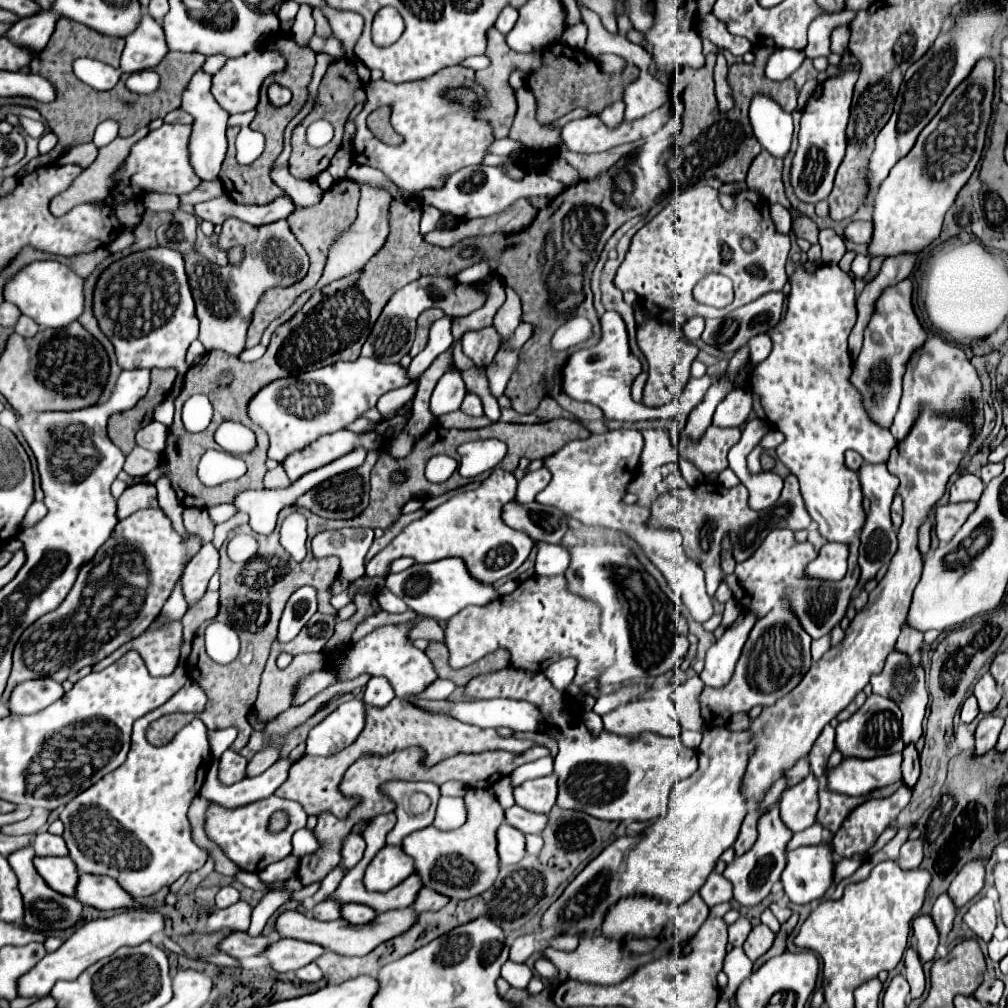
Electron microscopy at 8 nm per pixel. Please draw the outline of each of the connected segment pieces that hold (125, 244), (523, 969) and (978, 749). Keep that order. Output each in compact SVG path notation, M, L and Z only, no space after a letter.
M122 229L120 231L120 235L118 235L118 239L108 247L108 251L110 253L118 253L118 251L124 251L124 249L128 249L128 247L132 247L134 245L134 241L136 241L136 237L134 237L134 233L130 231L130 229Z
M506 961L506 965L502 967L502 977L510 983L510 987L514 987L514 989L526 989L528 983L530 983L530 979L532 979L532 971L530 971L528 965Z
M986 715L984 719L980 719L978 727L976 727L976 745L974 745L974 757L980 757L984 753L988 753L1000 735L1000 729L1004 725L1002 717L994 717L994 715Z

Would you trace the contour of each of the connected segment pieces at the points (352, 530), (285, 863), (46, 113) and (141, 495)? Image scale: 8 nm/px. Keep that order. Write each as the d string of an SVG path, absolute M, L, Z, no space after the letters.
M346 527L338 531L320 531L312 539L314 557L336 555L340 559L340 575L348 581L365 575L364 557L374 541L374 531L366 527Z
M294 855L284 857L282 861L276 861L272 865L268 865L268 869L263 869L258 873L262 881L266 883L274 883L274 881L286 881L290 877L296 877L296 869L298 869L300 859Z
M72 23L72 29L68 27L68 29L60 29L60 33L58 31L52 33L46 49L32 59L30 71L32 73L40 73L42 77L48 77L48 81L52 81L56 85L56 89L58 89L58 99L52 105L40 105L38 101L32 101L32 99L22 99L22 101L16 99L14 105L20 103L24 107L38 109L42 113L42 117L48 121L52 133L58 135L58 145L50 153L32 159L18 173L18 177L30 173L32 169L38 169L40 165L48 165L50 161L58 161L58 157L62 157L74 145L92 141L94 131L100 125L100 121L106 121L106 119L118 121L120 123L120 137L128 137L128 135L136 133L140 127L146 127L152 119L164 117L166 113L178 109L180 103L182 103L182 93L188 87L192 75L206 61L206 57L200 55L200 53L168 53L168 57L158 67L154 67L154 71L162 77L162 85L152 95L136 95L136 93L130 93L126 89L126 85L124 85L126 79L128 79L128 75L122 75L120 81L118 81L118 85L114 89L110 89L110 91L98 91L98 89L92 89L90 85L82 83L74 75L74 71L72 71L72 63L78 57L90 57L90 59L98 59L102 63L108 63L112 67L118 67L120 65L122 49L124 49L124 39L104 37L104 35L96 33L94 29L88 29L88 27L78 25L78 23Z
M148 483L132 485L132 487L126 487L126 491L118 497L118 517L120 519L140 509L148 509L148 507L158 507L154 485L148 485Z

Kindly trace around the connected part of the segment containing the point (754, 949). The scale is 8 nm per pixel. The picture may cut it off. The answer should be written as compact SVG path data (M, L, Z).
M758 925L750 931L746 943L744 943L744 953L752 963L756 963L774 943L774 933L766 925Z

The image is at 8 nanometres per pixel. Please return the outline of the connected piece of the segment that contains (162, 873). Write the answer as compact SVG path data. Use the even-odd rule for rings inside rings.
M188 679L182 689L178 689L164 705L156 707L148 715L140 717L134 723L132 729L132 745L128 751L128 759L116 773L108 773L108 777L102 777L96 785L80 793L80 797L74 797L70 805L60 813L60 819L64 823L64 841L70 851L72 861L76 863L80 873L90 873L90 875L108 875L116 879L128 893L132 893L136 899L138 897L148 897L156 891L160 891L164 885L172 885L182 873L186 871L198 871L206 859L208 851L198 847L192 839L192 827L188 819L188 809L194 797L200 793L200 787L206 779L206 773L210 767L206 767L212 761L208 737L206 737L206 727L202 721L194 719L188 723L184 729L180 729L174 739L162 747L154 747L146 741L144 731L146 727L168 713L200 713L204 711L206 705L206 693L202 691L200 683L194 679Z

